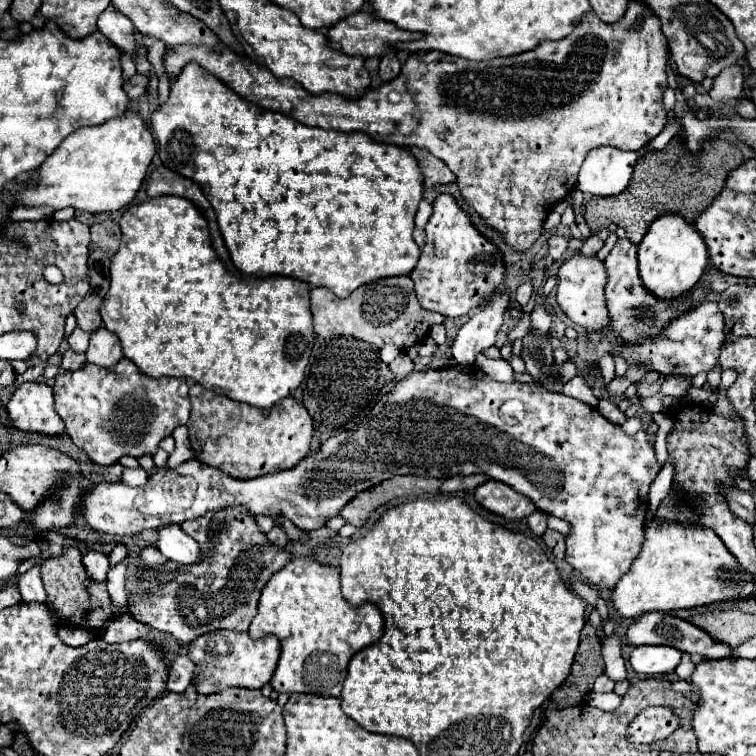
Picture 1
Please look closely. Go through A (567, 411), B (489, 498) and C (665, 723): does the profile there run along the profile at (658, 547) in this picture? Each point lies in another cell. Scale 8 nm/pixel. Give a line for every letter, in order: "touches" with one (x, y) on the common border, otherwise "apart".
A: touches (635, 557)
B: apart
C: apart

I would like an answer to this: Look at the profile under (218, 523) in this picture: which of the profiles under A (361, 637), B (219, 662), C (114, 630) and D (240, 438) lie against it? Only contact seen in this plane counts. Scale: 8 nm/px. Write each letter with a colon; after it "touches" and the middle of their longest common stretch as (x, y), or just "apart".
A: touches (263, 589)
B: touches (214, 630)
C: touches (139, 620)
D: apart

